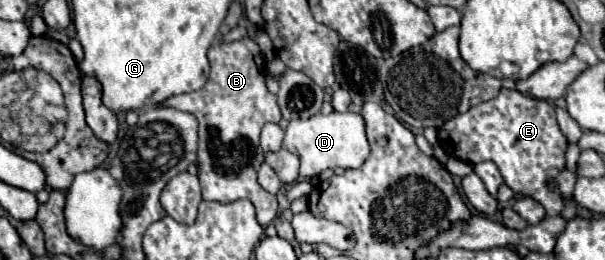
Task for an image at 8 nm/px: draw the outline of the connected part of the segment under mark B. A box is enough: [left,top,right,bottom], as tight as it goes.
[162,37,282,225]

